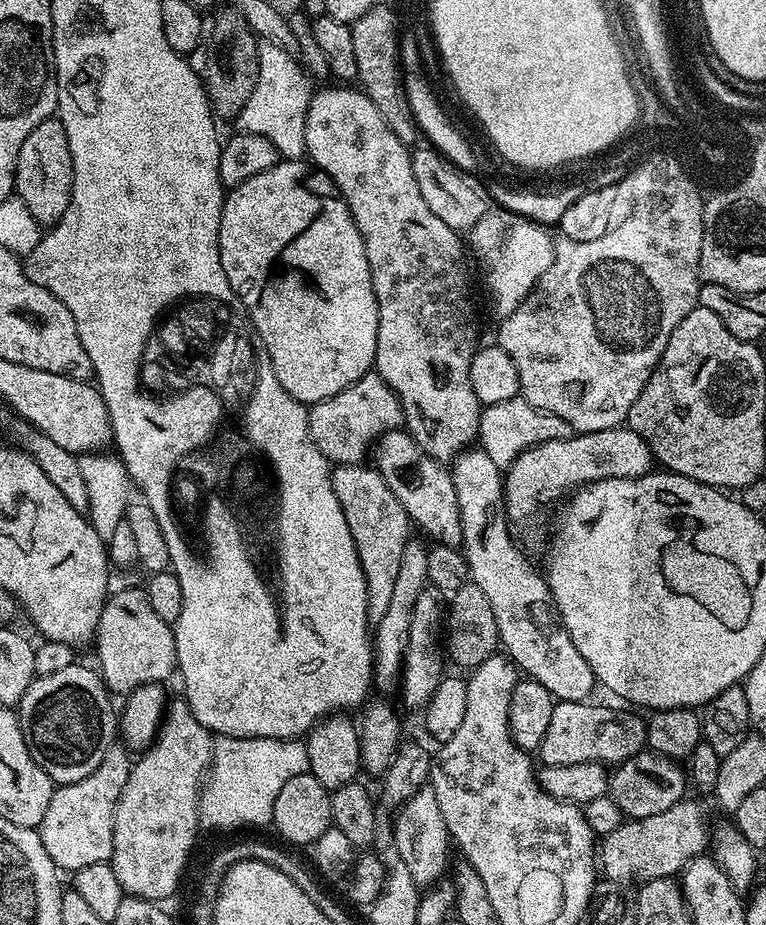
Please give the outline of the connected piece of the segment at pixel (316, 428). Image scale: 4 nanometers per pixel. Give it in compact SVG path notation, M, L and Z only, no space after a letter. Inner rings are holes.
M374 370L358 378L358 382L346 390L308 408L310 438L314 438L314 446L318 446L333 465L365 463L380 436L397 431L403 423L400 399Z

